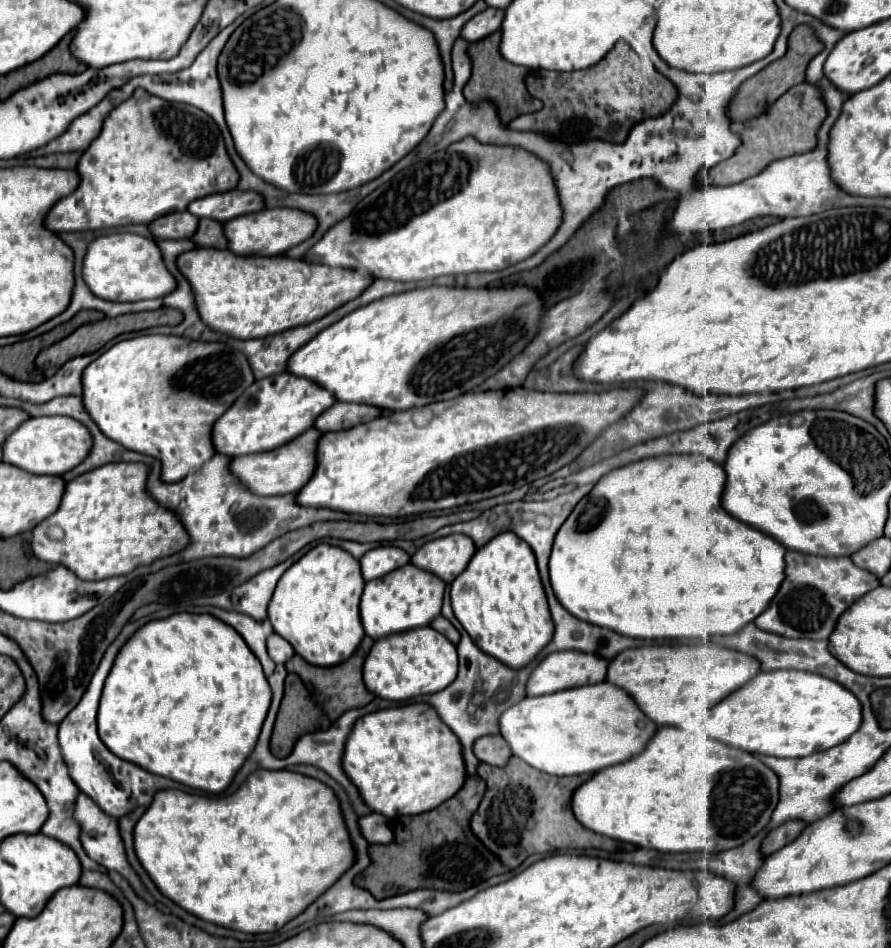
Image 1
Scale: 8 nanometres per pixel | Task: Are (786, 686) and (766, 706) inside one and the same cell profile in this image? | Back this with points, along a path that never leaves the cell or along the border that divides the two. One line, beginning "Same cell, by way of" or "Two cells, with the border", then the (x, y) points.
Same cell, by way of (771, 696)

